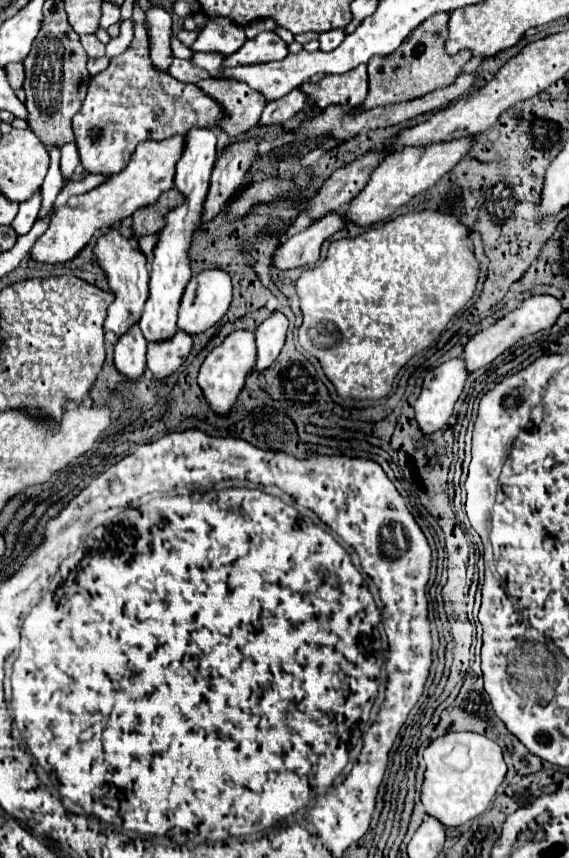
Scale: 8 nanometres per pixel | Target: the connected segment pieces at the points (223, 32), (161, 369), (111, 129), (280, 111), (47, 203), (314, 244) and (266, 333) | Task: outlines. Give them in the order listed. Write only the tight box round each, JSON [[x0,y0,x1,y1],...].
[[190,18,246,56],[146,332,192,380],[72,4,222,176],[260,88,306,126],[38,148,64,220],[272,212,346,270],[254,312,288,372]]

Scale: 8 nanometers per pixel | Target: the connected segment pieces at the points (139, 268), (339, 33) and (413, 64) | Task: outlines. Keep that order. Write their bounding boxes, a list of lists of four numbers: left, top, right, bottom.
[[94,228,148,340],[318,28,344,52],[356,12,470,112]]

